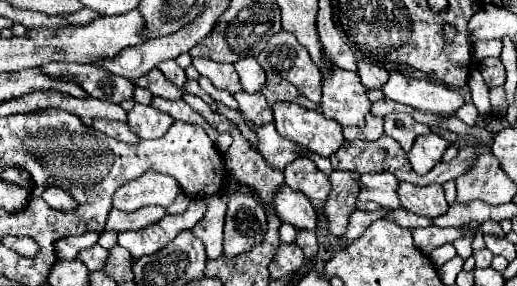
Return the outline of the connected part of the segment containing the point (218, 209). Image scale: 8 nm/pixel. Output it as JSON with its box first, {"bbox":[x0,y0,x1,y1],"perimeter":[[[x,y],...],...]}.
{"bbox":[192,192,228,258],"perimeter":[[[224,192],[208,196],[206,206],[208,210],[204,218],[192,228],[192,232],[204,242],[208,258],[216,258],[222,254],[222,230],[224,230],[224,220],[226,220],[228,196]]]}

